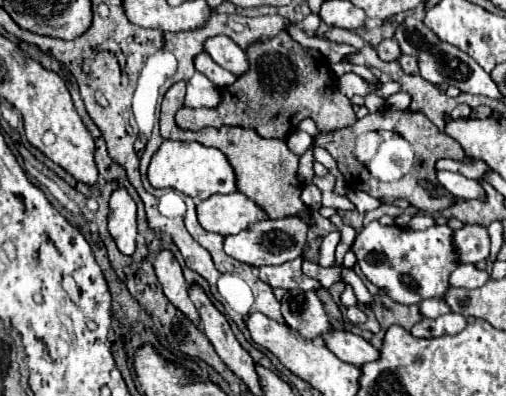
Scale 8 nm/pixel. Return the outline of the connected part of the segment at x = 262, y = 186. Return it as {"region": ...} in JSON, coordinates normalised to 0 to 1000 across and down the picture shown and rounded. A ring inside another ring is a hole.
{"region":[[[350,205],[346,215],[338,215],[322,245],[318,290],[314,290],[314,331],[318,331],[322,351],[389,356],[389,361],[401,361],[409,371],[425,371],[437,386],[445,386],[460,432],[464,432],[464,447],[468,447],[468,482],[476,482],[508,523],[516,523],[532,553],[587,543],[603,528],[603,518],[591,508],[591,487],[599,477],[599,467],[587,452],[591,396],[571,381],[571,371],[559,351],[524,351],[504,326],[449,321],[449,316],[441,316],[433,326],[409,321],[397,331],[358,326],[346,311],[346,285],[354,280],[354,270],[362,270],[362,245],[366,245],[366,205]]]}

